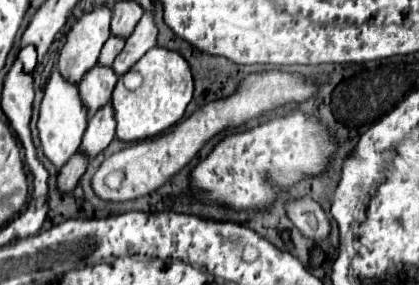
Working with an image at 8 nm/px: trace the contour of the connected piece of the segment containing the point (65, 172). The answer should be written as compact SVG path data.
M79 152L73 156L73 160L69 160L61 170L59 170L59 176L57 176L57 188L61 194L71 194L79 182L79 178L83 176L87 168L87 162L85 158L79 156Z

